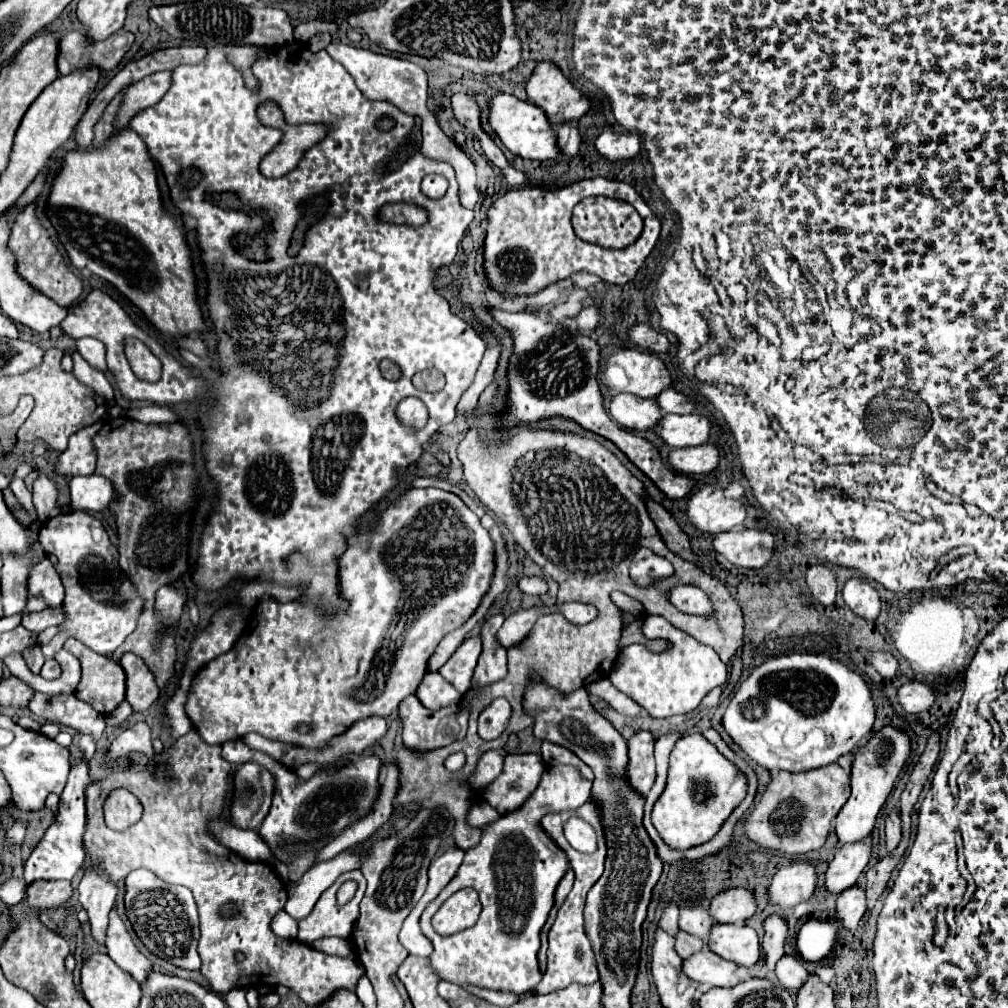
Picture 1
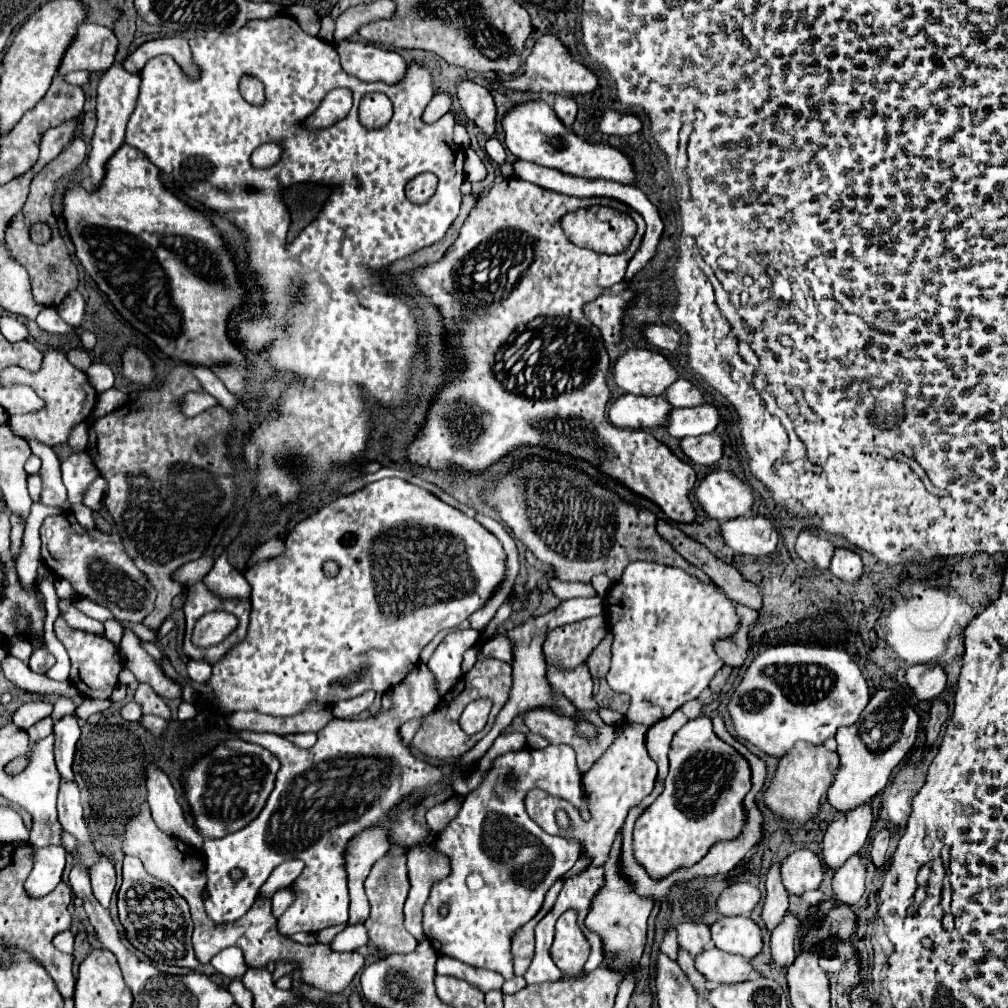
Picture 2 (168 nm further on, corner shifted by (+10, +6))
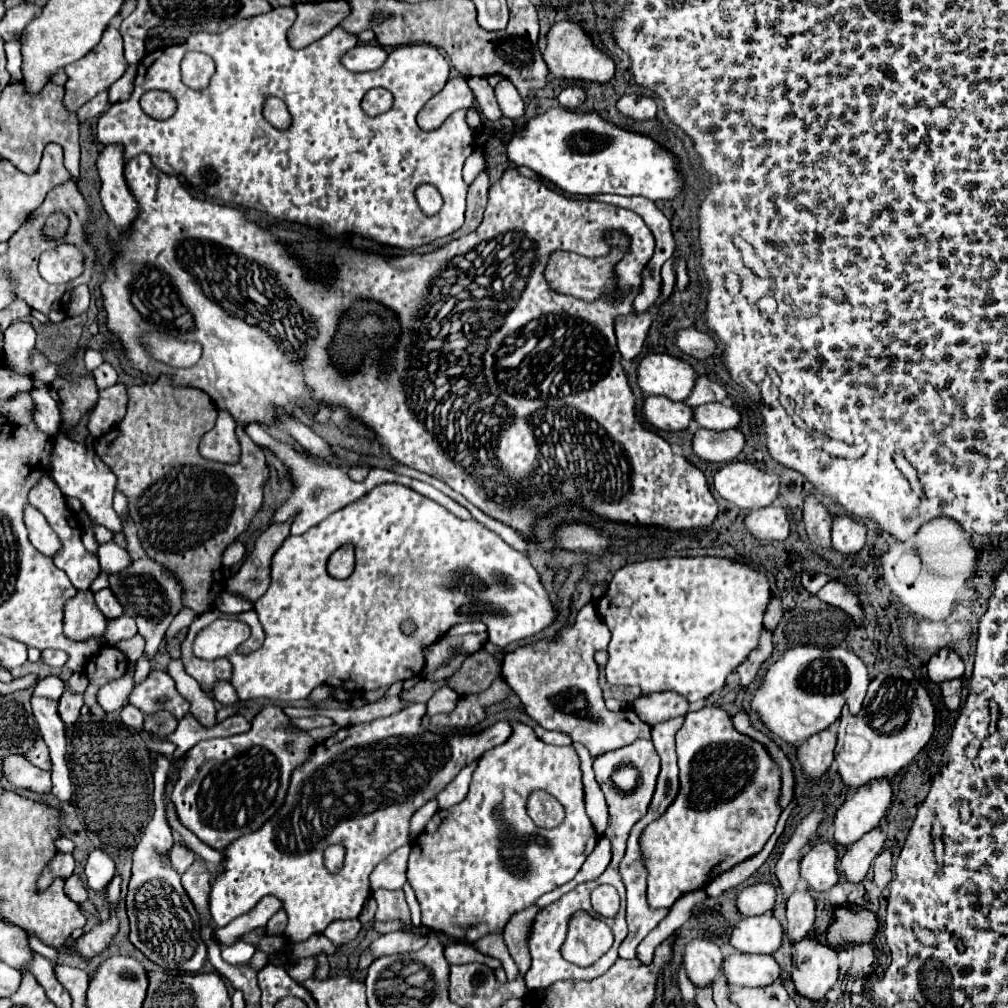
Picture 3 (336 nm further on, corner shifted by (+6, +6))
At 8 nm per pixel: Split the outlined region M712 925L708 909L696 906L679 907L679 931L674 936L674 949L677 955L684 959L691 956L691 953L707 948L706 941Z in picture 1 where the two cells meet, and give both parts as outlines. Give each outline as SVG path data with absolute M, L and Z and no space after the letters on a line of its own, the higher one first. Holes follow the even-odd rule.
M696 906L679 907L678 926L692 936L708 941L713 921L708 909Z
M679 929L676 936L674 936L674 949L681 959L687 958L691 956L691 953L700 951L704 948L707 948L706 941L692 936L688 934L688 932L684 932L684 930Z

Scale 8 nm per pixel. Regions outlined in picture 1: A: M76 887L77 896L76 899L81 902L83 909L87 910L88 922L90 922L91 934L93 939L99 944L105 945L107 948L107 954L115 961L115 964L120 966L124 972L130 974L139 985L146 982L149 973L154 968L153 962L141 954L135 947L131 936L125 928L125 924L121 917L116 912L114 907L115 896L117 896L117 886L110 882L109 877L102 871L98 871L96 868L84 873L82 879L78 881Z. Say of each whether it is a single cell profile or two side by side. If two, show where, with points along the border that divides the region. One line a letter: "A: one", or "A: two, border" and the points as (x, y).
A: two, border (113, 906), (108, 914), (105, 944)

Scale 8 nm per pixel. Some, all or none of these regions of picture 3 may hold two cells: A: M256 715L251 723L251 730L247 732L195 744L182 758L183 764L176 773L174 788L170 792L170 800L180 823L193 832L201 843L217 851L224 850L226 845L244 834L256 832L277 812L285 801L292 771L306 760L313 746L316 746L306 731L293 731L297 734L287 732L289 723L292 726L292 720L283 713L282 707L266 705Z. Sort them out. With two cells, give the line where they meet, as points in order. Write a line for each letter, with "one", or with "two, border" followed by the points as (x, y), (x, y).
A: one

